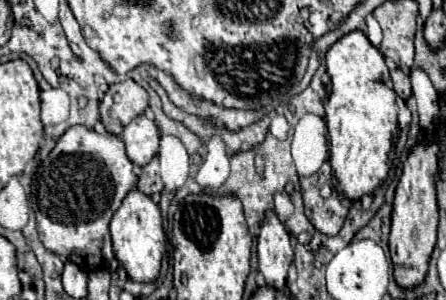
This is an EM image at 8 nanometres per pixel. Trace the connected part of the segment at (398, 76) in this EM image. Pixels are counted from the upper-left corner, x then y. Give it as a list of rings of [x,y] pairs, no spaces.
[[[395,68],[395,70],[391,72],[391,80],[393,80],[393,90],[397,92],[397,96],[401,96],[403,100],[407,100],[407,96],[411,94],[409,76],[407,76],[401,68]]]

